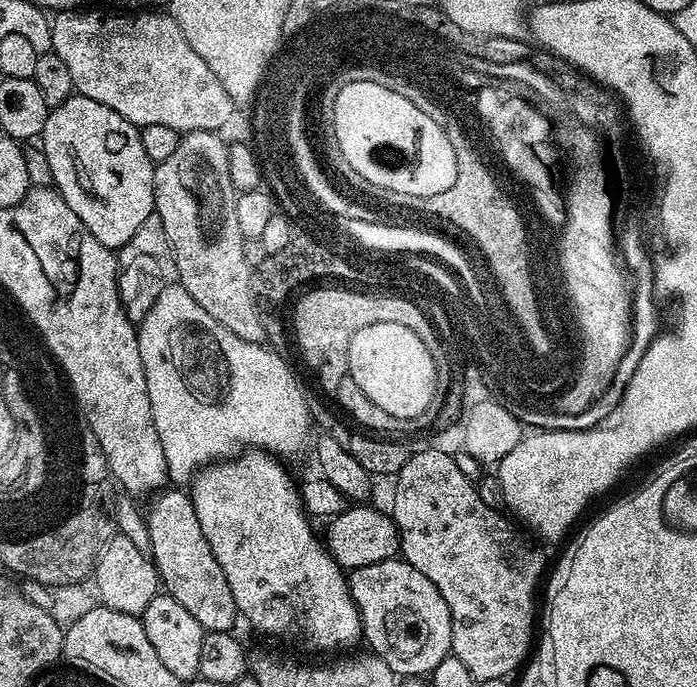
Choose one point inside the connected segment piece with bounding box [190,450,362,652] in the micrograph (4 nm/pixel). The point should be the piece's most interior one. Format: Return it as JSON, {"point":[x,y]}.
{"point":[287,584]}

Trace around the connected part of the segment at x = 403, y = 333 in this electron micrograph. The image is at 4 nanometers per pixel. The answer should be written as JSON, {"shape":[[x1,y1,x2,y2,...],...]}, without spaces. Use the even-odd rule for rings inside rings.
{"shape":[[378,322,374,326,362,326,358,334,350,342,348,351,348,374,356,383,358,390,363,390,382,410,394,414,394,418,414,418,414,414,422,414,426,406,430,406,430,398,434,398,436,386,436,368,430,350,423,345,422,338,393,322]]}

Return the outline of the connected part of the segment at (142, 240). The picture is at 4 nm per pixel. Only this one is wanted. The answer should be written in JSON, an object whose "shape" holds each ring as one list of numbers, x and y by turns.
{"shape":[[153,214,138,226,134,238,126,242,118,249,118,290,120,291,120,301,124,307,124,312,128,319,139,322,154,306,158,294,166,290,177,279,176,259,172,253,172,243,168,240,168,235,162,224,162,218]]}

